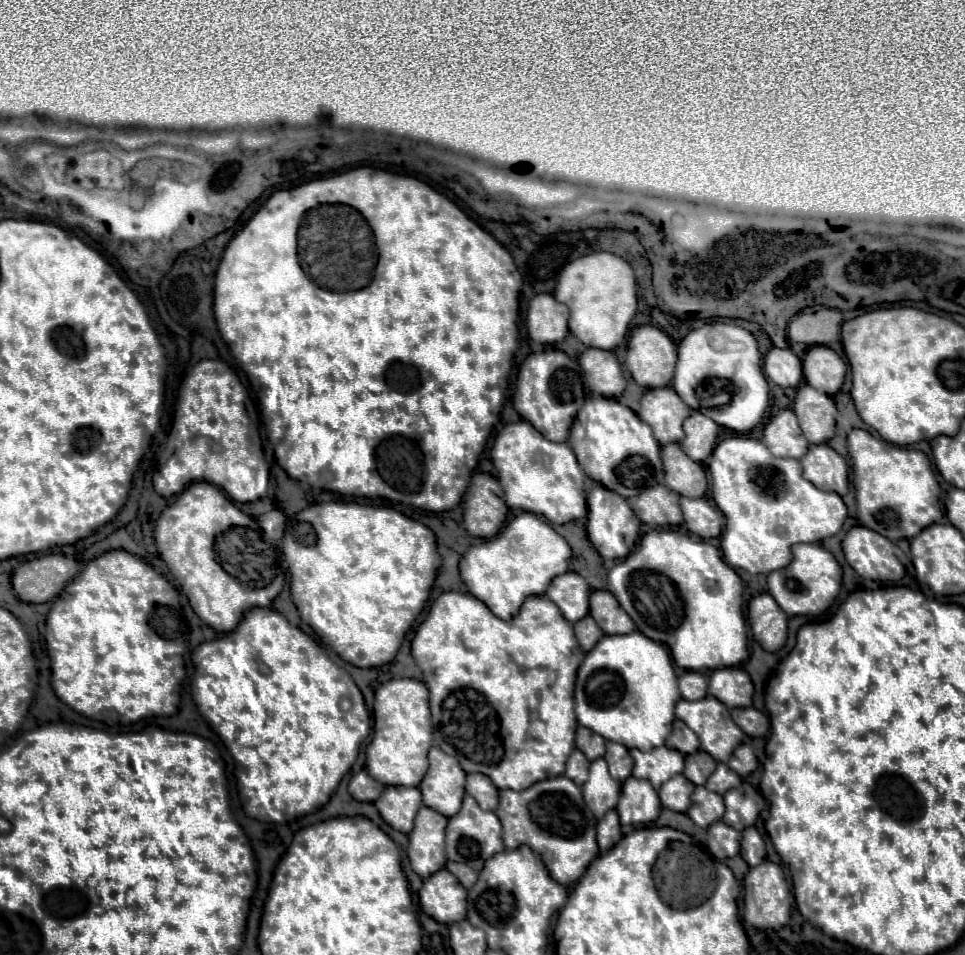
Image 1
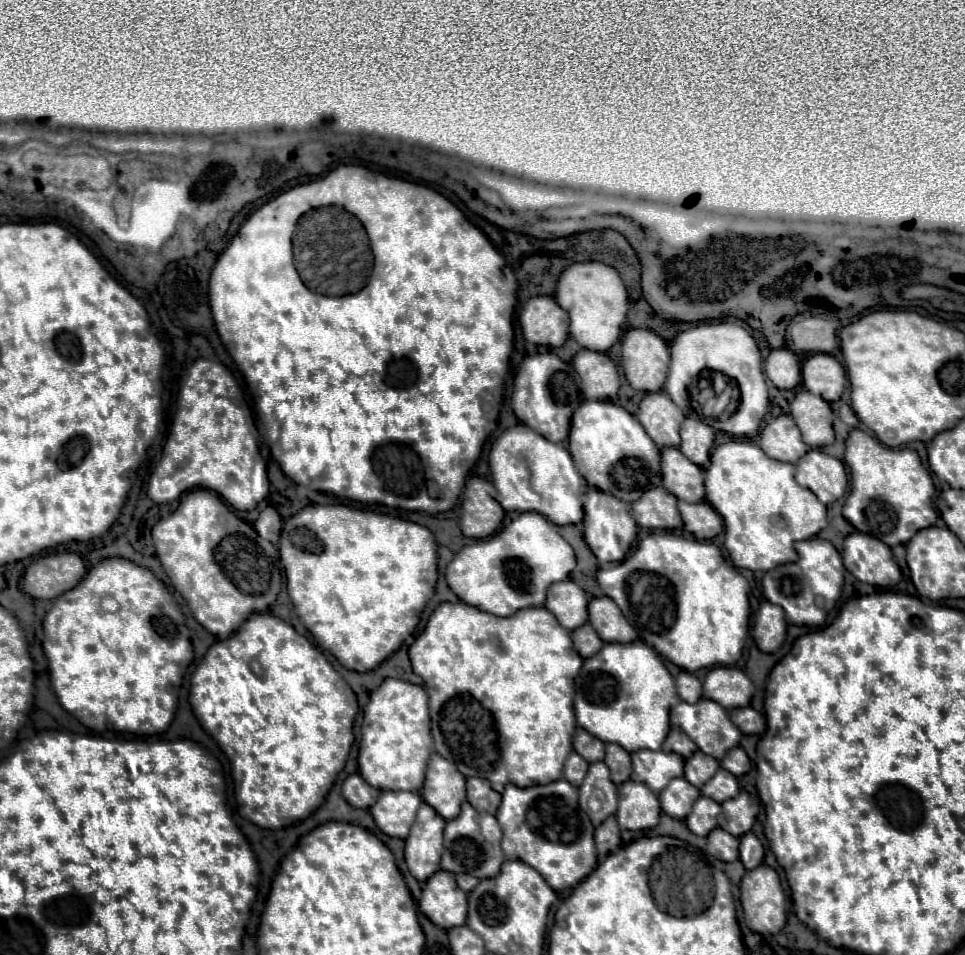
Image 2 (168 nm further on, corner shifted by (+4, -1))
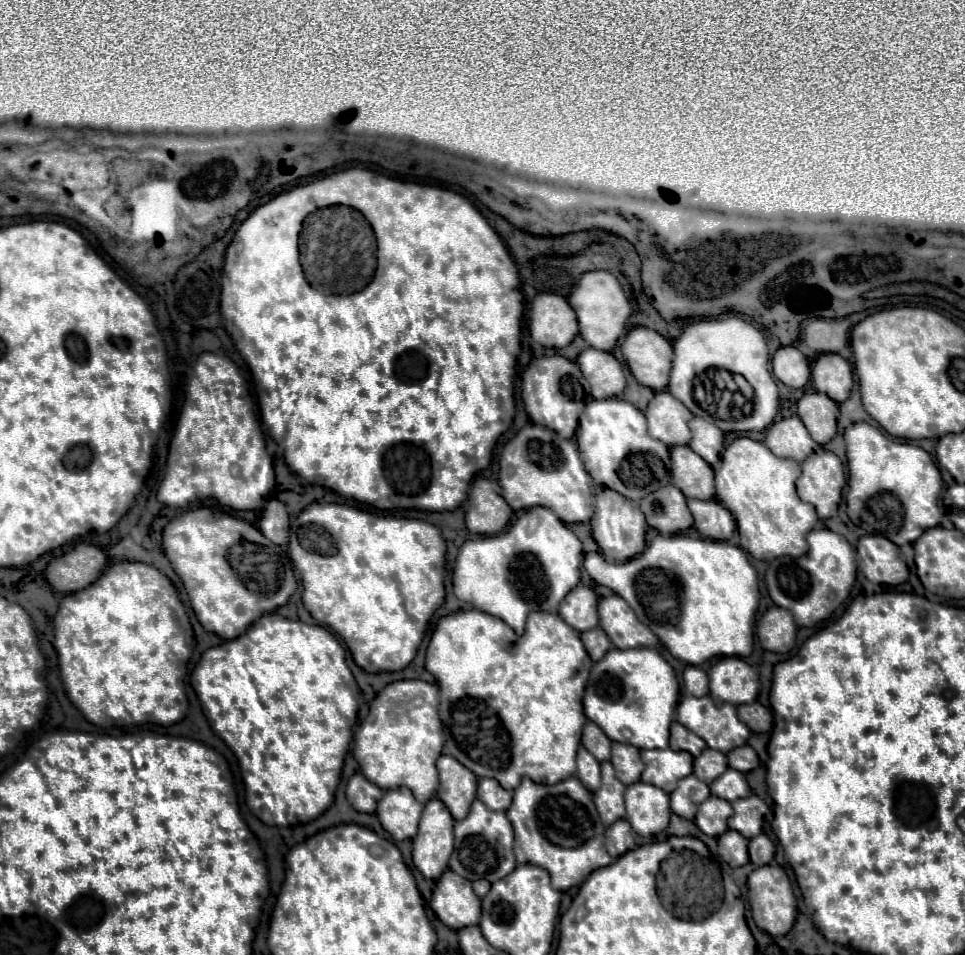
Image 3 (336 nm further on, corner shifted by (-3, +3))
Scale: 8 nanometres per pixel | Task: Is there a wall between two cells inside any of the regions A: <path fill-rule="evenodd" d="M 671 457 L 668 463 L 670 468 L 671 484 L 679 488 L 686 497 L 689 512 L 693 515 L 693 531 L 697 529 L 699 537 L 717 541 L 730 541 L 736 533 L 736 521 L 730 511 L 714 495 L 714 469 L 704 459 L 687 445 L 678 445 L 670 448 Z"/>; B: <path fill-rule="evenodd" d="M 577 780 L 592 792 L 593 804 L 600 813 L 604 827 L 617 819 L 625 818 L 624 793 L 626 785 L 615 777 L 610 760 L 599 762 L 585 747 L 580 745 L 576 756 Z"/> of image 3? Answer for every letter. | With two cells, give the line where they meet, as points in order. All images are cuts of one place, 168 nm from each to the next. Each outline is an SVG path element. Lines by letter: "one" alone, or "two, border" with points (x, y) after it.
A: two, border (713, 498), (707, 500), (689, 498), (686, 500)
B: two, border (600, 762), (600, 784), (592, 792)

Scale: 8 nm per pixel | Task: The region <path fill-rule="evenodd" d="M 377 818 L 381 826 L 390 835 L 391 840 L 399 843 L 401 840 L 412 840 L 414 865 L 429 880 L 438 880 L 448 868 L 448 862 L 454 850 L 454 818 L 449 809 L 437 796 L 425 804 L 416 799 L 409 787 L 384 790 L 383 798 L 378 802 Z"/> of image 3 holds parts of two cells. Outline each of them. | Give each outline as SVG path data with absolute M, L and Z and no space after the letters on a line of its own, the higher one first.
M409 787L384 790L378 802L376 814L381 826L391 840L412 840L418 833L418 826L424 804L416 799Z
M437 796L422 809L418 833L412 839L414 865L429 880L438 880L448 868L454 850L454 818Z

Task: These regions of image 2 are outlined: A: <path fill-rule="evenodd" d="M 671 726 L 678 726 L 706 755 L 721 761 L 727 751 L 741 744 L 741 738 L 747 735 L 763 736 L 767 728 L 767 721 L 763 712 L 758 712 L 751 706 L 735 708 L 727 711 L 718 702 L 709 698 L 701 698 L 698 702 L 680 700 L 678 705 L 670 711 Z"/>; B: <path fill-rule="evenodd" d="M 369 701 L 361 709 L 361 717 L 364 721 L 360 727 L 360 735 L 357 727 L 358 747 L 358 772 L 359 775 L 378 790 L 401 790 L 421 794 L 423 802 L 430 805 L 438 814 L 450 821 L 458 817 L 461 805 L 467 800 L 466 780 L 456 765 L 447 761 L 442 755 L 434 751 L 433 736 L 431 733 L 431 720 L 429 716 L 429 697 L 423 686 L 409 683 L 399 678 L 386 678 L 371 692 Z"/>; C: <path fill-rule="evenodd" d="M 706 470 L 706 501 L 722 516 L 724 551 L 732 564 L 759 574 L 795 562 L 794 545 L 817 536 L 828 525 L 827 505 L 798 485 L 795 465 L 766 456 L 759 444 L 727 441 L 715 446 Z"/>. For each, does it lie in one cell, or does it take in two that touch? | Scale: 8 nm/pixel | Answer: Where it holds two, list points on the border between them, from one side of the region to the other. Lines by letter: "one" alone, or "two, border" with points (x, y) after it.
A: two, border (728, 711), (728, 717), (743, 735)
B: two, border (434, 751), (428, 758), (421, 793)
C: one

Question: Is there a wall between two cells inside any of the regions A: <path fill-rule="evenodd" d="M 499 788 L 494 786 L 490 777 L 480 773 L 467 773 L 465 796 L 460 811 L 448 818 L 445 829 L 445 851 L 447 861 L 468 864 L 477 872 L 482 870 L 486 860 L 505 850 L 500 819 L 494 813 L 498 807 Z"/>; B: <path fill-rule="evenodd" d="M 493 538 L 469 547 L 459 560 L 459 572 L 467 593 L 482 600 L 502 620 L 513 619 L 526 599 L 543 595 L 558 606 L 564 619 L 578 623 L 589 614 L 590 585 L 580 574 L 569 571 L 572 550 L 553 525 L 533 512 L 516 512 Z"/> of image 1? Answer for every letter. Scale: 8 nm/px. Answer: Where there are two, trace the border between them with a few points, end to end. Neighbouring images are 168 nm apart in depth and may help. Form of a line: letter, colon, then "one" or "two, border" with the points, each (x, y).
A: two, border (465, 793), (483, 809), (493, 811)
B: two, border (569, 571), (556, 575), (549, 582), (543, 595)

